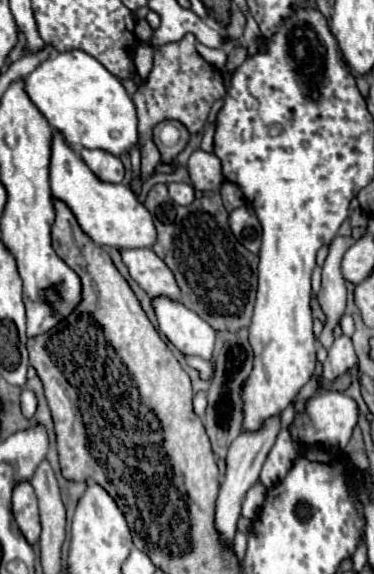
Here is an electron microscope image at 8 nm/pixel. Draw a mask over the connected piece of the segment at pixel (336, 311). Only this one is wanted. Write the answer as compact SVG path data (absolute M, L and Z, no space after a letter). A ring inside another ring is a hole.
M350 236L336 238L330 244L330 254L322 266L322 288L318 292L318 302L322 312L326 314L326 322L320 334L320 344L330 350L334 342L334 328L338 326L344 310L346 310L346 280L340 272L340 262L344 252L354 244Z

